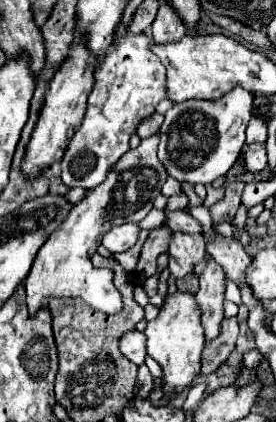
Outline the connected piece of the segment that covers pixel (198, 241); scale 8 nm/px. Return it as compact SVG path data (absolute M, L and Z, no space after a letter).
M172 233L168 241L168 269L174 279L192 273L200 261L206 259L204 239L200 233Z

